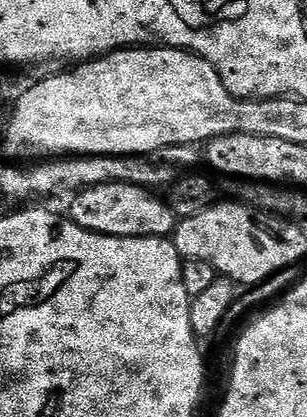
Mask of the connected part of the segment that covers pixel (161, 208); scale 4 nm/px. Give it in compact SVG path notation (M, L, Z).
M101 184L75 192L69 201L69 219L89 232L116 238L173 237L176 217L169 203L157 191L135 184Z

